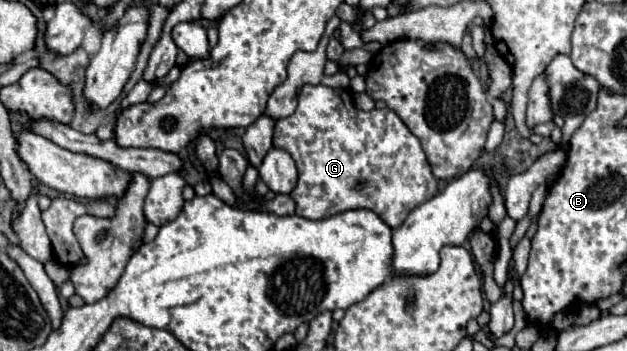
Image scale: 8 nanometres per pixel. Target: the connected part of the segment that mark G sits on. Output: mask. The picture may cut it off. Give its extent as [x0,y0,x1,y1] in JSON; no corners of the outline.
[273,84,437,228]

